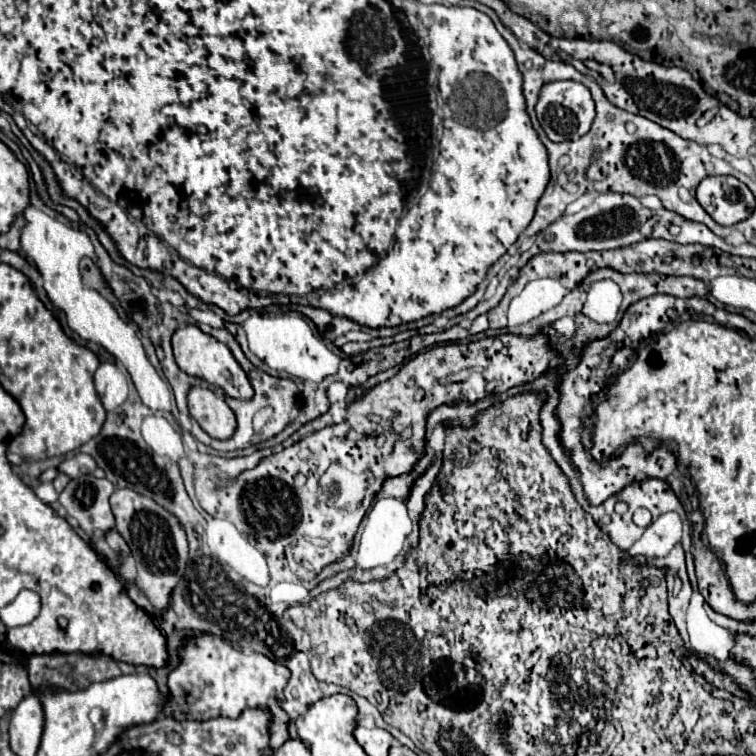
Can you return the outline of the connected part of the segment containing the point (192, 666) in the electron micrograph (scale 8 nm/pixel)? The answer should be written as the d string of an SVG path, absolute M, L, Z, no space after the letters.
M215 634L185 638L185 642L179 646L179 660L179 666L167 676L169 698L161 706L163 716L171 716L175 720L209 720L217 716L237 718L243 708L267 706L273 714L271 750L279 750L279 746L289 740L289 716L279 706L277 698L291 678L287 666L271 662L271 658L263 654L243 654L223 636Z

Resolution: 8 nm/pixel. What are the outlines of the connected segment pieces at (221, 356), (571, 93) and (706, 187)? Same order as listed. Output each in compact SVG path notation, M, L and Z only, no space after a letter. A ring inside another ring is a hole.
M185 324L185 326L177 328L173 332L171 344L173 344L173 354L175 354L179 368L185 370L187 374L199 376L199 378L207 380L209 384L223 388L223 392L231 398L237 398L237 400L251 400L253 398L253 388L249 384L249 378L243 372L243 368L239 366L239 362L235 362L235 356L231 354L231 350L225 344L221 344L219 340L215 340L213 336L201 332L199 326Z
M557 80L557 82L543 84L535 112L547 138L551 142L565 142L565 140L579 140L583 134L589 132L591 122L595 118L595 104L593 104L589 88L583 86L581 82ZM567 128L569 128L569 134L567 134Z
M733 176L703 178L697 186L697 202L721 226L745 220L755 208L751 190Z

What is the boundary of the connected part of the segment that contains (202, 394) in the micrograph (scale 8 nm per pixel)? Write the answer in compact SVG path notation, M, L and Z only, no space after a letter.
M193 386L187 394L189 414L213 438L225 440L235 432L235 414L213 390Z

